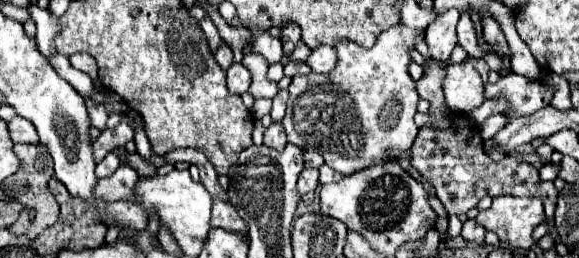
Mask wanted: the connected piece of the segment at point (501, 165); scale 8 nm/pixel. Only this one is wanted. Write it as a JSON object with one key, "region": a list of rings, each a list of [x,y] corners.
{"region":[[[433,63],[425,67],[423,77],[417,81],[417,93],[421,99],[429,101],[429,115],[435,119],[435,125],[423,125],[419,129],[419,135],[411,147],[411,165],[421,173],[425,181],[429,181],[435,187],[435,195],[443,203],[449,215],[461,215],[469,209],[477,207],[479,199],[485,195],[497,197],[497,195],[515,195],[515,197],[539,197],[545,205],[545,215],[549,221],[553,221],[557,195],[553,181],[541,181],[537,169],[521,161],[519,157],[507,155],[501,161],[493,161],[483,151],[483,139],[479,133],[479,125],[473,123],[465,113],[457,115],[457,111],[449,111],[445,107],[443,97],[443,79],[445,79],[445,67],[439,63]]]}

